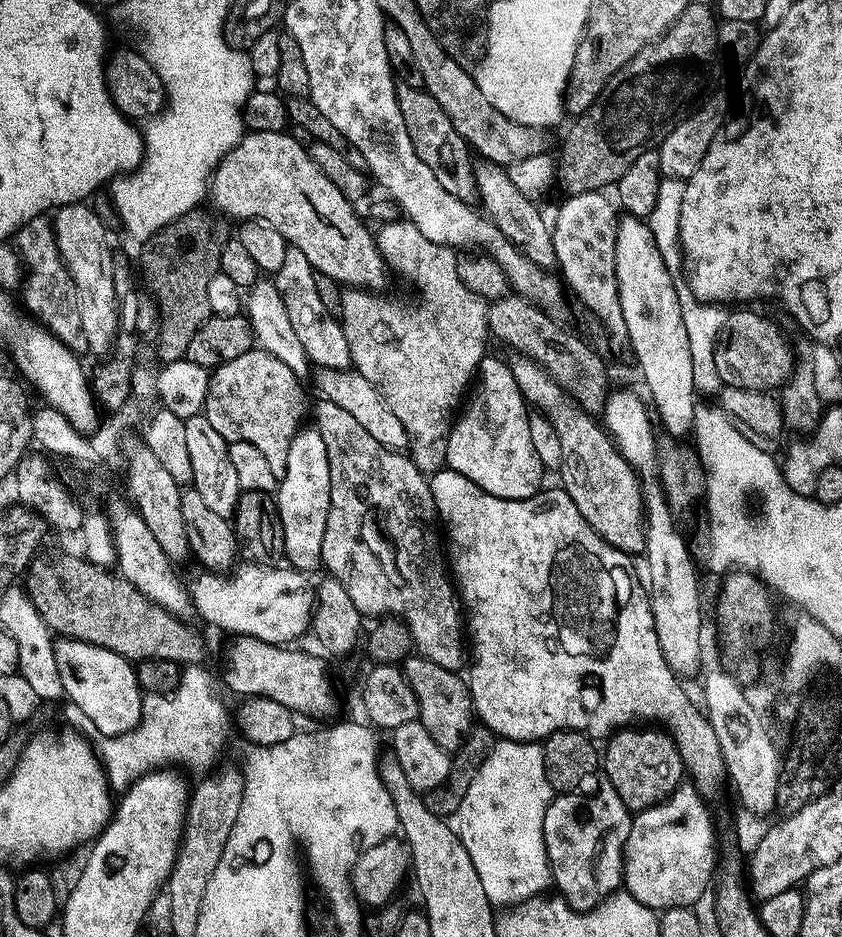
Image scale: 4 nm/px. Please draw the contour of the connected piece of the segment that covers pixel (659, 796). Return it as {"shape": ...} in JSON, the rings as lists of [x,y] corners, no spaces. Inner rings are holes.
{"shape":[[[625,726],[607,741],[608,749],[602,752],[602,768],[604,764],[607,783],[633,814],[663,804],[686,776],[684,763],[671,736],[667,731],[655,732],[652,728],[655,727]]]}

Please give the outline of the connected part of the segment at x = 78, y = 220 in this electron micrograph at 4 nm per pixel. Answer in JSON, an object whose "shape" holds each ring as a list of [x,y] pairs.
{"shape":[[[84,202],[55,209],[51,221],[60,256],[76,287],[83,347],[88,347],[97,358],[103,357],[110,352],[118,329],[118,289],[114,278],[114,253],[108,249],[109,229],[95,209]]]}

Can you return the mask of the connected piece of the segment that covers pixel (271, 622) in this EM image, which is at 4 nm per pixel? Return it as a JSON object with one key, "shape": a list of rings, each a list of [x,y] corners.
{"shape":[[[256,562],[242,564],[231,574],[204,570],[201,576],[193,578],[190,595],[195,615],[224,632],[232,632],[233,637],[249,636],[277,646],[296,642],[292,640],[307,633],[312,623],[316,603],[313,581],[308,581],[305,573],[291,566],[264,568],[268,566]]]}

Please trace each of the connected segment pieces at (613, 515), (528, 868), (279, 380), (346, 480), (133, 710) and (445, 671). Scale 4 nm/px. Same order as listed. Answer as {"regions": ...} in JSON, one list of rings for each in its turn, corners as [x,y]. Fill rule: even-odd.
{"regions":[[[[520,354],[511,361],[512,373],[522,390],[525,401],[533,409],[548,417],[562,442],[562,463],[558,469],[559,483],[570,494],[574,506],[584,521],[610,546],[620,552],[640,554],[644,550],[644,503],[636,469],[631,468],[612,443],[612,437],[599,423],[596,424],[576,408],[569,393],[549,376],[547,370]],[[536,407],[536,408],[535,408]]],[[[503,738],[495,742],[497,744],[489,750],[480,769],[473,774],[451,823],[457,838],[466,845],[468,853],[477,863],[478,878],[489,905],[515,906],[523,900],[541,895],[547,889],[544,887],[549,887],[550,865],[544,849],[544,815],[548,813],[548,806],[554,799],[554,789],[544,769],[544,749],[539,743]]],[[[263,350],[238,354],[238,358],[226,362],[221,368],[211,373],[202,415],[229,444],[250,442],[250,446],[258,446],[258,450],[262,450],[262,458],[270,462],[270,470],[274,470],[274,474],[279,478],[286,470],[290,442],[303,421],[300,419],[304,416],[304,390],[300,384],[302,384],[301,377],[296,376],[294,370],[286,366],[286,362],[274,358],[274,354]]],[[[320,398],[316,404],[315,423],[320,429],[322,438],[326,442],[328,451],[328,461],[330,462],[330,482],[332,483],[332,508],[328,511],[328,518],[334,518],[338,510],[338,526],[346,526],[350,531],[344,536],[350,544],[350,538],[354,538],[354,532],[358,528],[364,528],[367,517],[366,508],[356,493],[356,488],[360,488],[368,479],[373,479],[378,468],[378,461],[382,456],[382,449],[366,429],[350,415],[347,410],[342,410],[342,406],[334,406],[334,402]]],[[[60,638],[55,641],[52,660],[62,678],[67,703],[82,710],[83,719],[97,728],[101,737],[127,736],[139,727],[144,696],[136,681],[136,670],[118,654],[93,644]]],[[[412,654],[403,661],[402,671],[408,685],[414,690],[414,698],[418,702],[418,719],[422,726],[448,753],[455,753],[455,748],[468,736],[474,724],[472,695],[468,693],[467,683],[456,677],[457,673],[450,668],[443,668],[430,662],[425,656]]]]}

